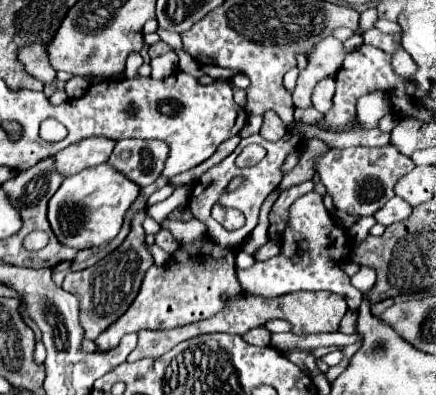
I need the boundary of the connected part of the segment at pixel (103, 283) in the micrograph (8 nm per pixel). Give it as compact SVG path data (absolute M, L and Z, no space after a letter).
M146 210L134 214L132 230L118 250L82 272L68 272L64 278L62 288L66 292L74 292L80 298L80 324L84 328L84 338L88 340L96 340L110 324L114 324L128 310L140 290L140 282L146 270L154 264L154 258L146 248L146 232L142 228L144 218Z

